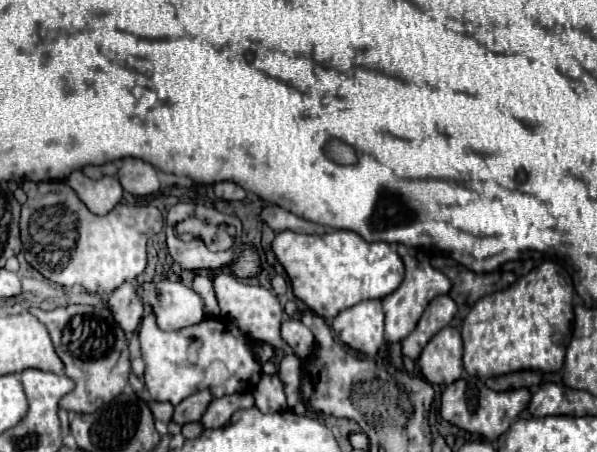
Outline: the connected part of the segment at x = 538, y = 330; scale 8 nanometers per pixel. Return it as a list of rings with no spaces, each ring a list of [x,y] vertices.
[[[544,260],[506,290],[484,296],[462,324],[464,370],[490,378],[518,370],[558,372],[572,336],[572,280],[553,260]]]

